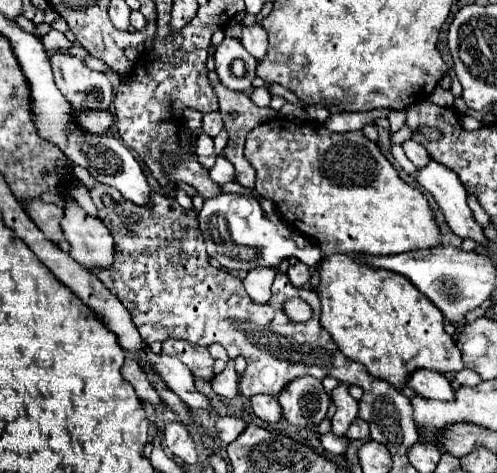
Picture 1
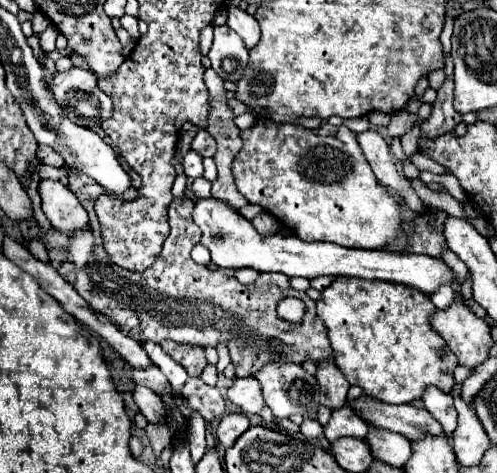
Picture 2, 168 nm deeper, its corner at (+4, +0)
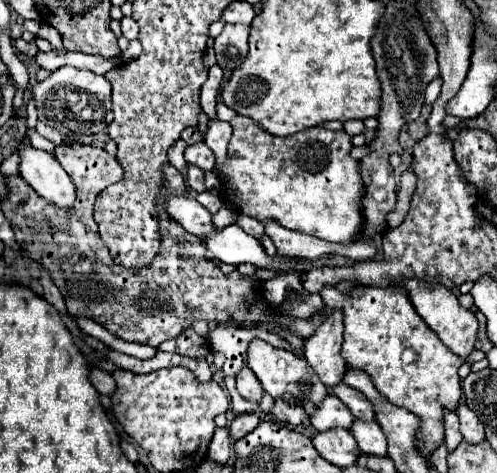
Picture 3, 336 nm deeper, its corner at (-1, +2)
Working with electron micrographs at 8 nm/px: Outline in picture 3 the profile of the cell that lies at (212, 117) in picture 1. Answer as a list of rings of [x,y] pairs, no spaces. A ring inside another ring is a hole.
[[[200,141],[196,145],[188,145],[184,157],[186,157],[186,161],[190,165],[198,165],[204,171],[214,169],[214,153],[212,153],[212,149],[204,141]]]

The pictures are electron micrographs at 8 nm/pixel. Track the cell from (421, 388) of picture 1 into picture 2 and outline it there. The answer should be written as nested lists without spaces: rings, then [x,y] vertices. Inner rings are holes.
[[[427,387],[425,395],[423,395],[423,403],[425,403],[427,411],[441,423],[443,433],[447,437],[451,437],[457,427],[457,411],[453,407],[453,395],[443,393],[437,387]]]

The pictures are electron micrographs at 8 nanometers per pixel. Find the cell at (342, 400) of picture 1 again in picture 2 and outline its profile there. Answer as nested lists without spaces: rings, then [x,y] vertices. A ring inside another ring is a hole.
[[[321,361],[317,363],[317,373],[315,373],[319,391],[321,391],[321,405],[329,409],[343,407],[347,401],[347,391],[349,391],[349,381],[347,377],[337,369],[333,361]]]

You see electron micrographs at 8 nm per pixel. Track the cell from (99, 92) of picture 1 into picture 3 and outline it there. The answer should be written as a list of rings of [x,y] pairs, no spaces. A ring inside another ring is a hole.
[[[60,67],[48,79],[34,85],[32,95],[36,97],[38,119],[62,135],[94,135],[108,127],[112,121],[110,109],[110,83],[92,71],[76,67]]]

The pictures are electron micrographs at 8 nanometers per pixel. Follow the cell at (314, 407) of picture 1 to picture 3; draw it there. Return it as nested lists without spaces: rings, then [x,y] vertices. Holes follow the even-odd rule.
[[[254,339],[250,343],[250,347],[248,347],[248,367],[256,373],[264,391],[268,395],[272,395],[274,399],[296,401],[300,405],[302,405],[302,401],[312,401],[314,405],[318,405],[328,395],[322,381],[318,381],[318,375],[314,373],[314,369],[310,369],[310,365],[306,365],[306,361],[302,357],[296,357],[294,353],[290,353],[286,349],[276,349],[262,339]]]

